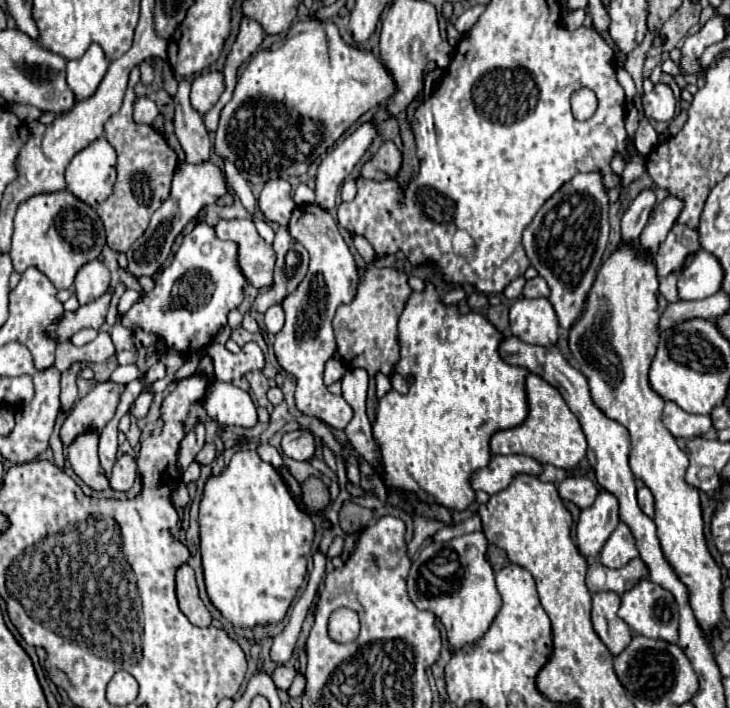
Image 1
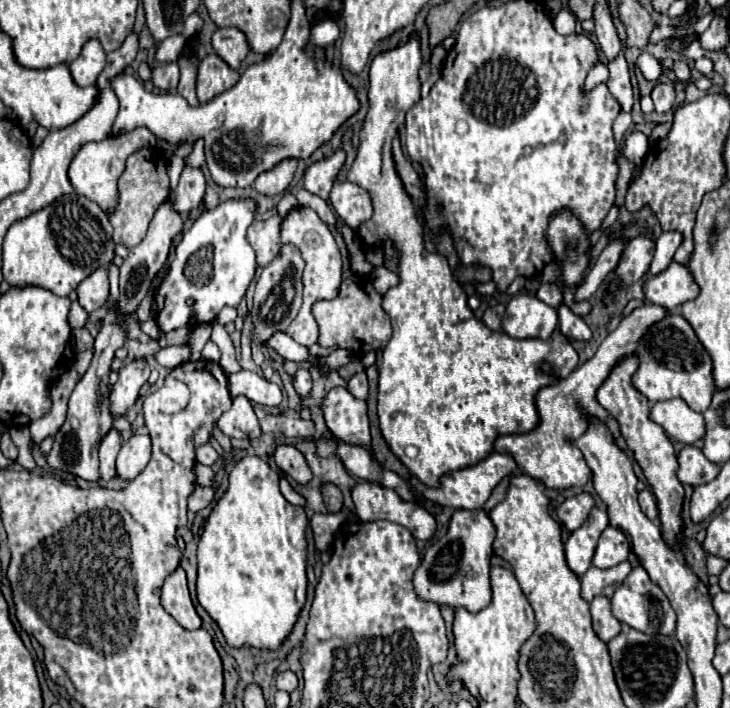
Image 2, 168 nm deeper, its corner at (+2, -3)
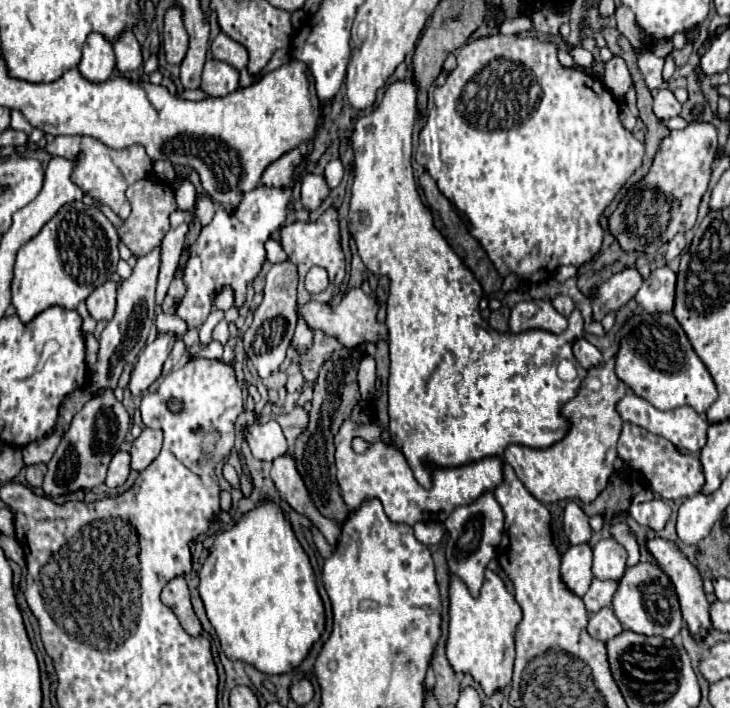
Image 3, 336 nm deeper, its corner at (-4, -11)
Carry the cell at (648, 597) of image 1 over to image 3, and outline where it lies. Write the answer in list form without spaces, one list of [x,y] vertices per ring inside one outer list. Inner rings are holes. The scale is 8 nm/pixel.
[[[636,564],[624,572],[618,582],[618,592],[612,598],[612,610],[626,630],[644,636],[674,638],[682,630],[682,614],[674,586],[656,564]]]

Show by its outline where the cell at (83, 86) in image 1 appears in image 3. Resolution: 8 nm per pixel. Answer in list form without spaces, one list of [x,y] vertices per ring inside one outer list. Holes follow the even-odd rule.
[[[90,34],[82,50],[78,70],[90,82],[106,82],[114,72],[112,44],[100,34]]]

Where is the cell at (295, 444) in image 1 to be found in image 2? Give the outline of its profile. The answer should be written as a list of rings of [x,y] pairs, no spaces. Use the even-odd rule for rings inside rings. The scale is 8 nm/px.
[[[280,444],[274,452],[276,466],[290,478],[294,478],[298,484],[308,484],[312,480],[312,472],[304,460],[304,456],[290,444]]]

